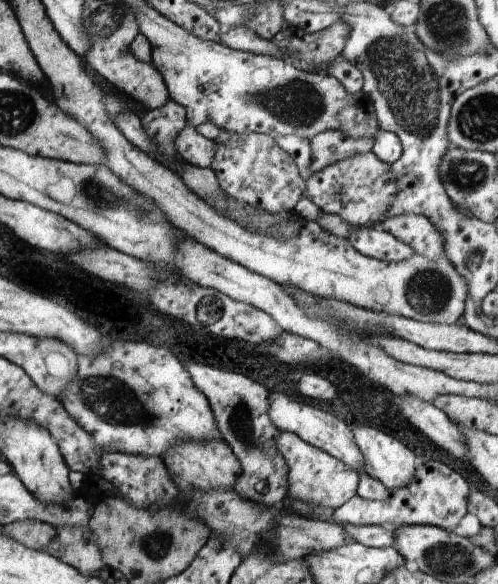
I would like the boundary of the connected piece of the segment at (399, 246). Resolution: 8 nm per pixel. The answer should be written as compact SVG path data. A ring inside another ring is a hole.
M353 226L352 233L346 239L362 255L388 263L402 261L415 254L412 247L404 245L395 235L379 227Z

